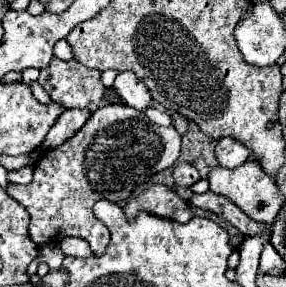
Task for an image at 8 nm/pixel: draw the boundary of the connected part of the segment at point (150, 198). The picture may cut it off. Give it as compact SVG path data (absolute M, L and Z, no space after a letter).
M156 184L152 188L148 188L146 192L132 198L124 206L124 214L126 214L128 222L132 222L138 216L138 212L148 212L148 214L154 214L160 218L176 220L180 224L184 224L192 218L188 202L182 200L174 190L170 190L164 184Z

